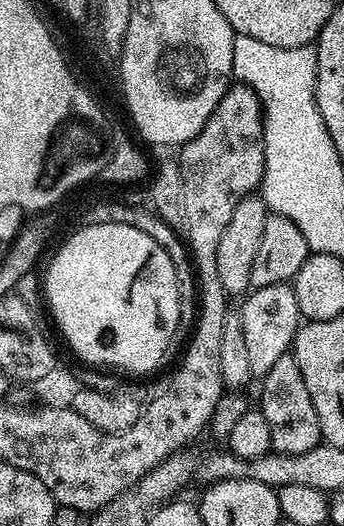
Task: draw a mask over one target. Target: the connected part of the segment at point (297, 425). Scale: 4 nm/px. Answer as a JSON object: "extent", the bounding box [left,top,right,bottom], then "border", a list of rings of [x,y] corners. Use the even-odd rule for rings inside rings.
{"extent":[260,353,323,455],"border":[[[287,353],[268,369],[266,375],[261,376],[262,403],[260,409],[264,413],[264,421],[268,421],[268,433],[270,434],[270,446],[279,455],[299,455],[308,453],[308,449],[318,446],[323,442],[320,421],[316,417],[316,405],[312,405],[312,396],[308,394],[308,385],[304,385],[304,376],[300,373],[300,365],[296,365],[296,357],[293,353]]]}

